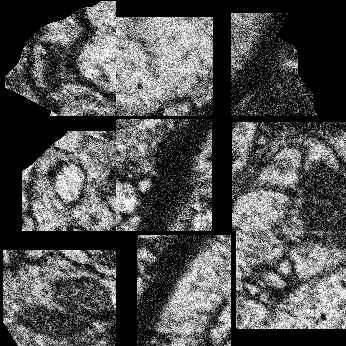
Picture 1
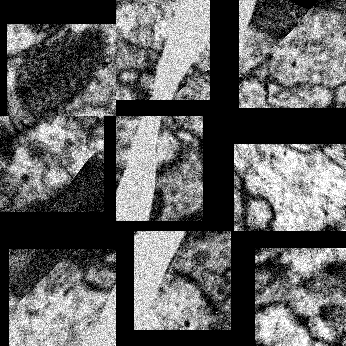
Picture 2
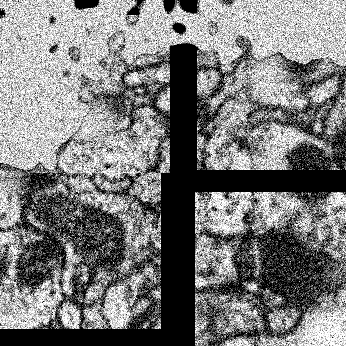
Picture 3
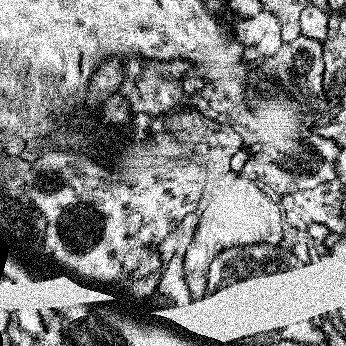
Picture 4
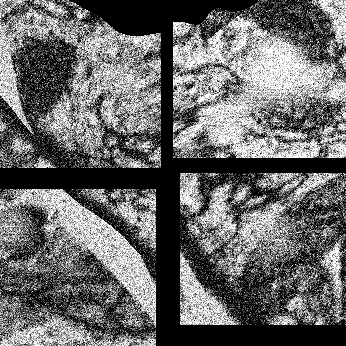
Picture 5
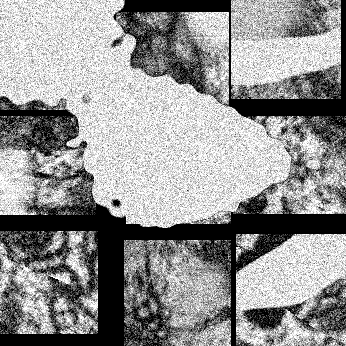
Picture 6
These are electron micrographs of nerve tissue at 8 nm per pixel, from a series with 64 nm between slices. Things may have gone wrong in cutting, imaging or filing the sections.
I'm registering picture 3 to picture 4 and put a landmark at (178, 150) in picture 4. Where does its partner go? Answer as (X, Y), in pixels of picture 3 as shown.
(216, 254)

